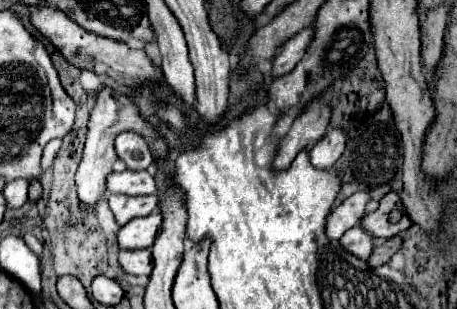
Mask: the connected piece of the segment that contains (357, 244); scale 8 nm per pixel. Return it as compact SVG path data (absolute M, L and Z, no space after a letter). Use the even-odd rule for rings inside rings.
M354 227L344 233L344 237L340 239L340 247L352 253L354 257L366 261L372 253L372 241L374 239L366 231L360 231L360 227Z

